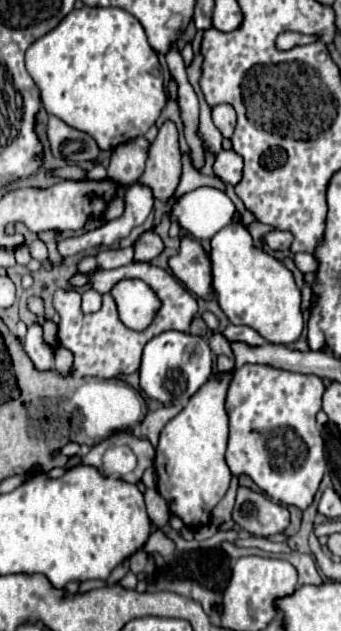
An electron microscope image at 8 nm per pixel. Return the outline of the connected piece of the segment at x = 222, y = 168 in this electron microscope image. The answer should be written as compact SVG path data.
M222 150L216 156L214 162L214 172L218 174L218 178L230 182L232 186L236 186L240 182L240 174L244 168L244 160L234 152L234 150Z

